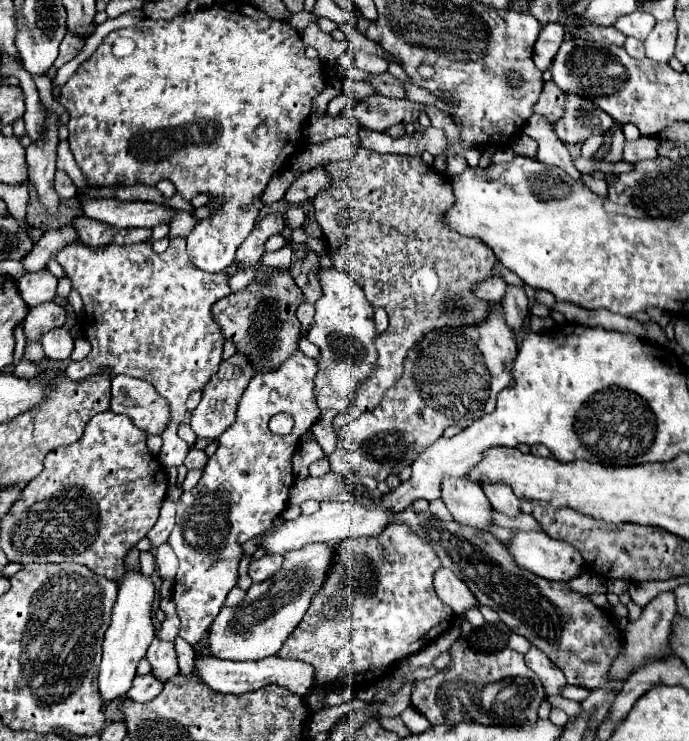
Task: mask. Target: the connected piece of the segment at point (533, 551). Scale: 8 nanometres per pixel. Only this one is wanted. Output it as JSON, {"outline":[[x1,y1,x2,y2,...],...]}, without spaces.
{"outline":[[518,530,516,536,512,538,512,542,506,544,510,554,514,556,514,560,528,572,542,576,546,580,572,580,576,576,580,576,584,572,584,560,580,556,580,552,576,552,576,548,572,548,568,542,560,542,554,540,550,536,546,536,546,532,524,532]]}

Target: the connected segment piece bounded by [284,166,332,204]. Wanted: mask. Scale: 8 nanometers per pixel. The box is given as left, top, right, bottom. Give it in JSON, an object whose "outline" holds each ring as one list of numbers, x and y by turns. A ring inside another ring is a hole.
{"outline":[[324,166,320,168,314,168,314,170,308,170,304,174,300,174,294,184,288,188,284,200,290,202,290,204,300,204,304,200,310,200,314,198,318,192,322,190,328,190,330,188,330,176,326,172]]}

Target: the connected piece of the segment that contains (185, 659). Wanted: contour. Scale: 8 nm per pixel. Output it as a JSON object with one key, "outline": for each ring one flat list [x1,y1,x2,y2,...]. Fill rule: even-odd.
{"outline":[[180,636,176,638,174,646,176,646,176,652,178,652,180,674,188,676,188,674,190,674,190,666,192,666,192,660,194,660,194,650,192,650,192,646,190,646,186,640,182,640]]}

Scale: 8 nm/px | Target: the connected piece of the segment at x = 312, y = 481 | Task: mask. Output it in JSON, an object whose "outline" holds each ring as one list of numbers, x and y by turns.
{"outline":[[308,476,306,480,296,480,292,484,292,492,290,492,288,504,300,506,304,500,318,500,320,502,320,488,322,488,320,482,322,480,324,480,324,476,320,476,320,478]]}

